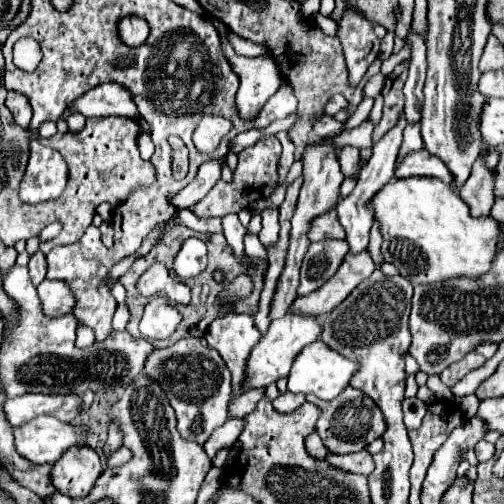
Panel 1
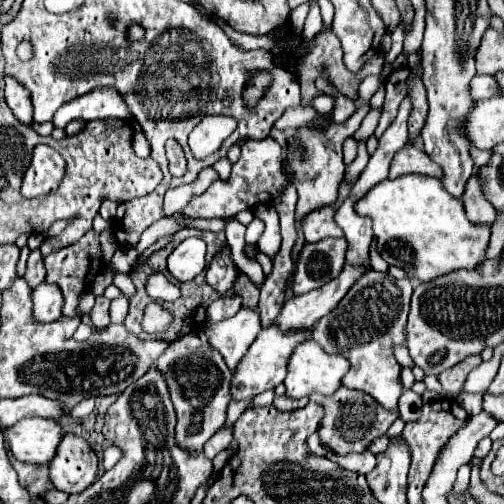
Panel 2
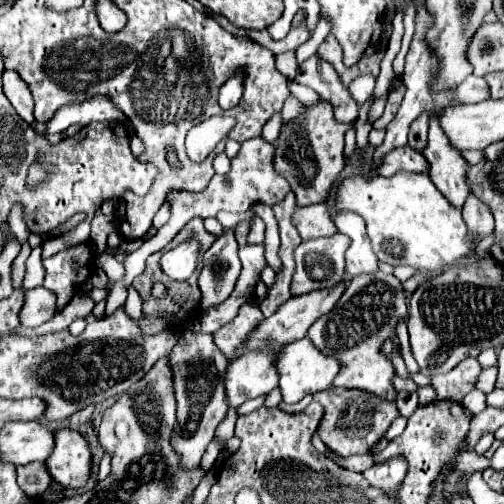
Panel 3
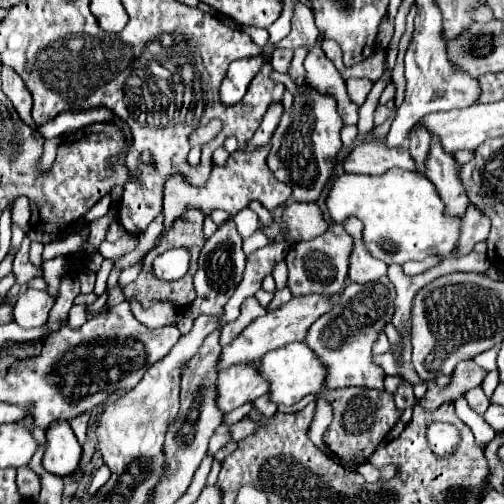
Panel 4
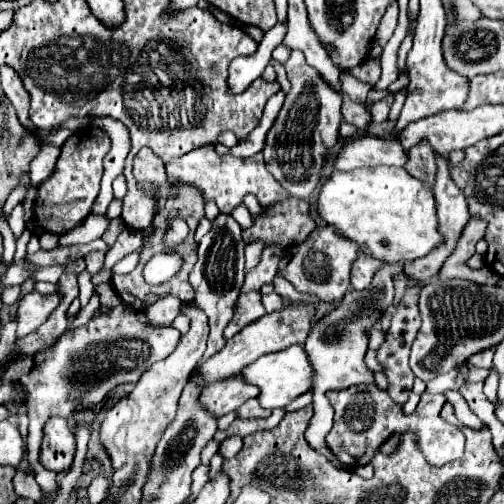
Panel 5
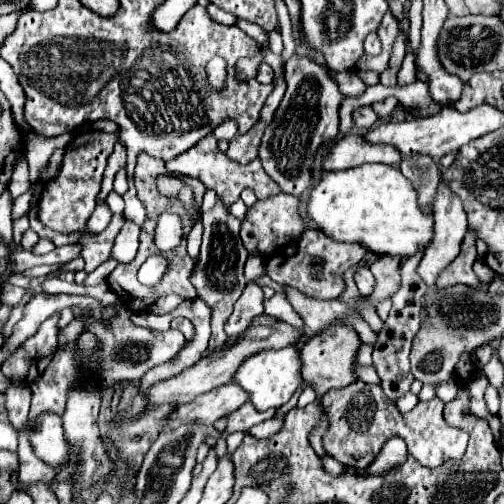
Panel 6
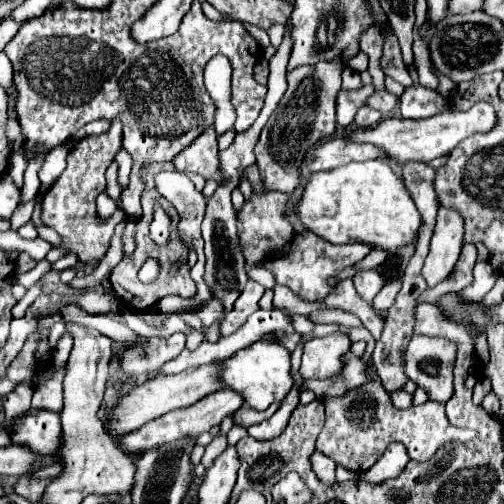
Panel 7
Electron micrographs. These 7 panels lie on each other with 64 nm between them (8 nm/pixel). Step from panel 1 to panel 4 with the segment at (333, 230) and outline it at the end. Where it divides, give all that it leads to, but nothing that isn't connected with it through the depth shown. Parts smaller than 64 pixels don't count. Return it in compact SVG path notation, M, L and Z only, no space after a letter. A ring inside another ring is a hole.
M292 202L284 210L284 222L294 242L312 240L328 230L328 222L318 204L314 202Z

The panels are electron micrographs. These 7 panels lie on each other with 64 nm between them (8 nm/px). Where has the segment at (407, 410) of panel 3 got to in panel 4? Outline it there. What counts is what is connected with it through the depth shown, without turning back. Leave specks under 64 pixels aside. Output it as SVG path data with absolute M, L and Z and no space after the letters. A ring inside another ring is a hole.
M410 382L402 384L402 386L396 390L396 394L394 394L394 402L396 402L398 410L402 410L402 412L404 412L406 408L410 408L410 406L416 402L414 392L412 392L412 384L410 384Z

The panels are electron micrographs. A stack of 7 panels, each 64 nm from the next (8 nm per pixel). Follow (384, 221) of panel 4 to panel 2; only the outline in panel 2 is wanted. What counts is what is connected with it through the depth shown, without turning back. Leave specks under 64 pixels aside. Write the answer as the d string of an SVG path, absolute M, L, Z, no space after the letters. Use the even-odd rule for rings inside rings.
M412 174L384 180L368 196L358 200L356 212L374 220L374 234L382 258L418 282L428 282L456 270L476 270L486 260L490 226L472 224L466 218L462 200L454 198L438 178Z

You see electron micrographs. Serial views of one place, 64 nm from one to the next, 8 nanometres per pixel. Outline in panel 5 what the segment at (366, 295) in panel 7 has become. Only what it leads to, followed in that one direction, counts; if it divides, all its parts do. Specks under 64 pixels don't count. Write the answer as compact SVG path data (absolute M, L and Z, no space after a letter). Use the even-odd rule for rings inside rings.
M362 252L358 254L356 262L352 264L352 274L350 274L350 282L352 288L356 290L364 290L370 286L372 278L376 276L376 272L382 268L382 262L372 258L372 256L364 256Z

